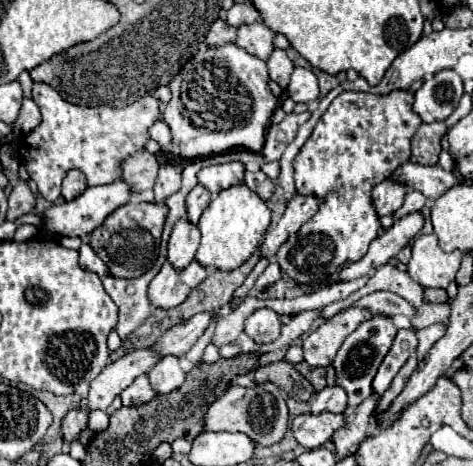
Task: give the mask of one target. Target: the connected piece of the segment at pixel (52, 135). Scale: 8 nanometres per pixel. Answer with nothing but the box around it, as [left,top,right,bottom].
[18,84,158,202]

